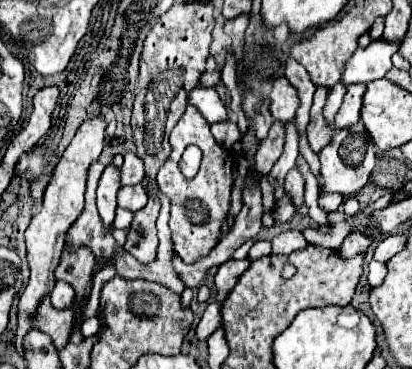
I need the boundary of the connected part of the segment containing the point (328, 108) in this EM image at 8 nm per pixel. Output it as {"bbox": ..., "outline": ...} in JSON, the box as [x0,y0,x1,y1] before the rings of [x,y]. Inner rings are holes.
{"bbox":[323,84,345,130],"outline":[[[335,84],[331,90],[329,90],[329,96],[327,96],[327,102],[323,106],[323,118],[327,120],[327,126],[335,130],[335,124],[333,124],[333,118],[343,102],[343,96],[345,96],[345,86],[343,84]]]}

